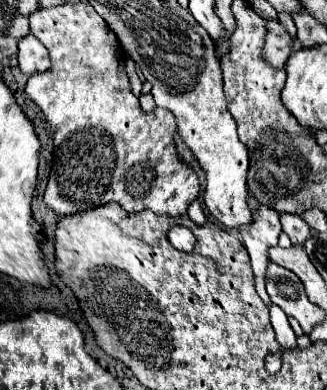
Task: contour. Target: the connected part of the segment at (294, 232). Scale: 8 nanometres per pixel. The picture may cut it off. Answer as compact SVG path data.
M282 213L280 215L280 223L282 223L282 231L290 237L290 241L294 245L302 245L310 237L310 227L302 221L300 215Z

